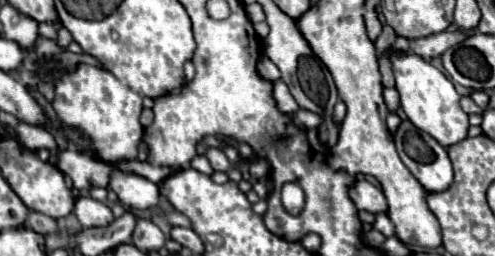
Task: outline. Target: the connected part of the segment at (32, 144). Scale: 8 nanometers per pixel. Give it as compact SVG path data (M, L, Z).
M20 123L16 127L16 135L20 139L20 143L28 149L28 151L38 151L38 149L48 149L48 151L56 151L58 145L52 137L52 133L48 133L42 127L36 125L28 125L28 123Z

